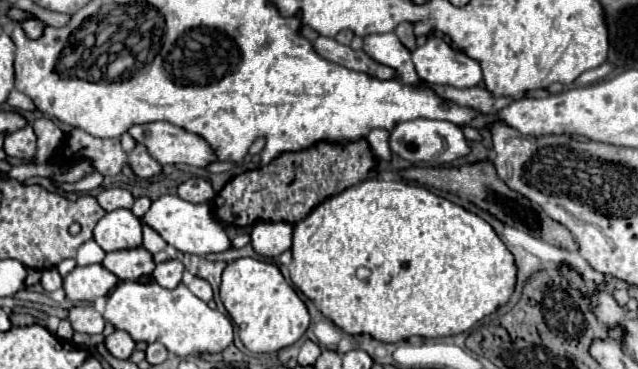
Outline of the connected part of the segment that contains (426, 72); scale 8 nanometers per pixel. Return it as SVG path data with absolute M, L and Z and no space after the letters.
M429 38L411 56L419 78L429 84L471 88L483 80L479 62L453 50L443 38Z

